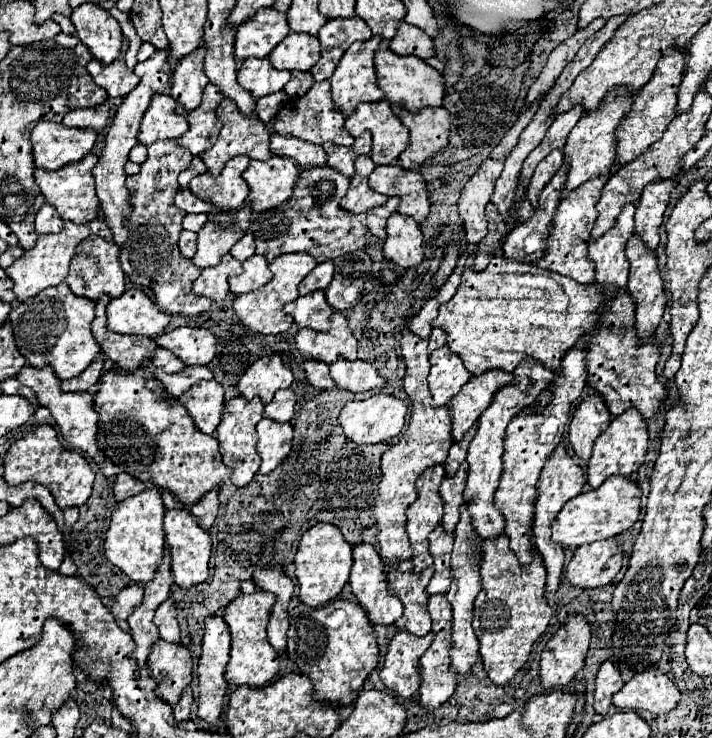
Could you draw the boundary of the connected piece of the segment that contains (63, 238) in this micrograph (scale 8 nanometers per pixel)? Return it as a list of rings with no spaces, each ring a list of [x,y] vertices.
[[[99,216],[93,222],[87,224],[75,224],[75,222],[65,222],[65,228],[59,234],[47,234],[47,236],[39,236],[37,244],[27,250],[21,258],[17,258],[7,270],[5,274],[13,280],[13,292],[15,292],[15,300],[17,302],[25,302],[27,298],[37,296],[41,290],[57,286],[65,280],[67,272],[69,272],[69,262],[75,256],[75,250],[79,246],[81,240],[85,240],[89,234],[99,234],[105,240],[111,240],[111,230],[107,228],[103,216]]]

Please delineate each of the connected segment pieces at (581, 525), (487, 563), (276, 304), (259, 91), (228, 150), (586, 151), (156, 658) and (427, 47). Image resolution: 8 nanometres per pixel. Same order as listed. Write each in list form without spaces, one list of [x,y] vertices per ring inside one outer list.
[[[611,476],[599,490],[589,490],[571,498],[557,518],[553,520],[553,536],[551,540],[563,544],[565,548],[577,548],[583,544],[591,544],[595,540],[605,540],[621,534],[623,530],[631,528],[639,518],[641,490],[633,484],[627,476]]]
[[[507,536],[485,540],[481,556],[481,592],[475,598],[473,630],[481,644],[479,656],[487,676],[497,686],[507,686],[527,664],[535,640],[545,632],[553,614],[545,598],[545,568],[539,554],[535,554],[531,568],[519,568]]]
[[[287,254],[287,256],[277,256],[269,268],[273,272],[273,280],[269,284],[265,284],[263,288],[251,292],[251,294],[239,294],[235,300],[233,300],[233,310],[235,314],[241,318],[243,326],[253,330],[253,332],[259,332],[259,334],[281,334],[281,332],[287,332],[293,324],[293,318],[289,314],[283,312],[283,306],[287,302],[293,302],[295,298],[299,298],[299,282],[317,266],[315,258],[313,256],[307,256],[307,254]]]
[[[247,58],[237,72],[237,80],[255,98],[261,98],[271,92],[283,90],[283,86],[291,80],[291,72],[273,68],[267,58]]]
[[[223,98],[221,104],[217,106],[217,118],[219,118],[219,122],[223,124],[223,128],[221,128],[221,132],[219,132],[219,138],[217,138],[217,142],[213,144],[213,148],[209,148],[207,152],[201,154],[201,160],[205,162],[207,170],[209,170],[213,176],[219,176],[219,174],[221,174],[221,170],[223,170],[223,166],[225,166],[227,160],[235,158],[235,156],[241,156],[241,154],[245,154],[245,156],[249,156],[249,158],[253,158],[253,160],[269,160],[269,158],[271,158],[269,132],[265,130],[265,124],[263,124],[259,118],[255,118],[255,124],[251,124],[251,120],[247,120],[247,118],[235,108],[235,102],[233,102],[233,100],[227,100],[227,98]]]
[[[633,94],[627,98],[619,96],[619,100],[607,100],[607,104],[599,108],[599,112],[591,112],[591,116],[583,116],[575,124],[575,128],[567,138],[567,144],[563,146],[563,154],[569,160],[569,168],[567,168],[567,180],[559,192],[561,198],[565,198],[569,192],[573,192],[587,180],[599,176],[611,176],[611,160],[615,160],[615,148],[611,148],[611,132],[615,132],[615,124],[619,124],[619,120],[623,118],[623,112],[631,108],[631,100]]]
[[[155,642],[153,652],[147,658],[147,666],[151,672],[151,678],[155,680],[157,688],[155,694],[171,704],[177,706],[183,690],[191,684],[191,654],[181,644],[169,644],[169,642]]]
[[[407,22],[399,24],[395,38],[389,42],[389,48],[395,54],[413,54],[423,60],[435,56],[433,40],[423,30],[415,28],[413,24],[407,24]]]

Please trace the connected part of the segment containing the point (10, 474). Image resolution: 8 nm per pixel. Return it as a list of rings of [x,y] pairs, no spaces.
[[[49,424],[39,426],[35,432],[17,440],[9,448],[9,452],[5,454],[3,478],[7,480],[9,486],[17,486],[27,480],[43,484],[53,494],[55,502],[61,508],[83,506],[87,502],[87,498],[91,496],[91,486],[93,486],[93,470],[91,470],[89,462],[83,458],[83,454],[63,448],[57,438],[55,428]]]

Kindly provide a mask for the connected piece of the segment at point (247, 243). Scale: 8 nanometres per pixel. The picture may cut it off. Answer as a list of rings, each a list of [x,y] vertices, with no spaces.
[[[245,234],[233,248],[231,248],[231,256],[237,260],[247,260],[249,256],[255,254],[255,238],[251,234]]]

